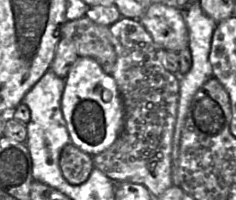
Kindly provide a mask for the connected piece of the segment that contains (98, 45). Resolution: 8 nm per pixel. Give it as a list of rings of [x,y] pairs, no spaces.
[[[83,16],[65,21],[59,29],[59,35],[74,45],[79,57],[94,59],[106,74],[112,74],[116,53],[109,26],[99,25]]]

